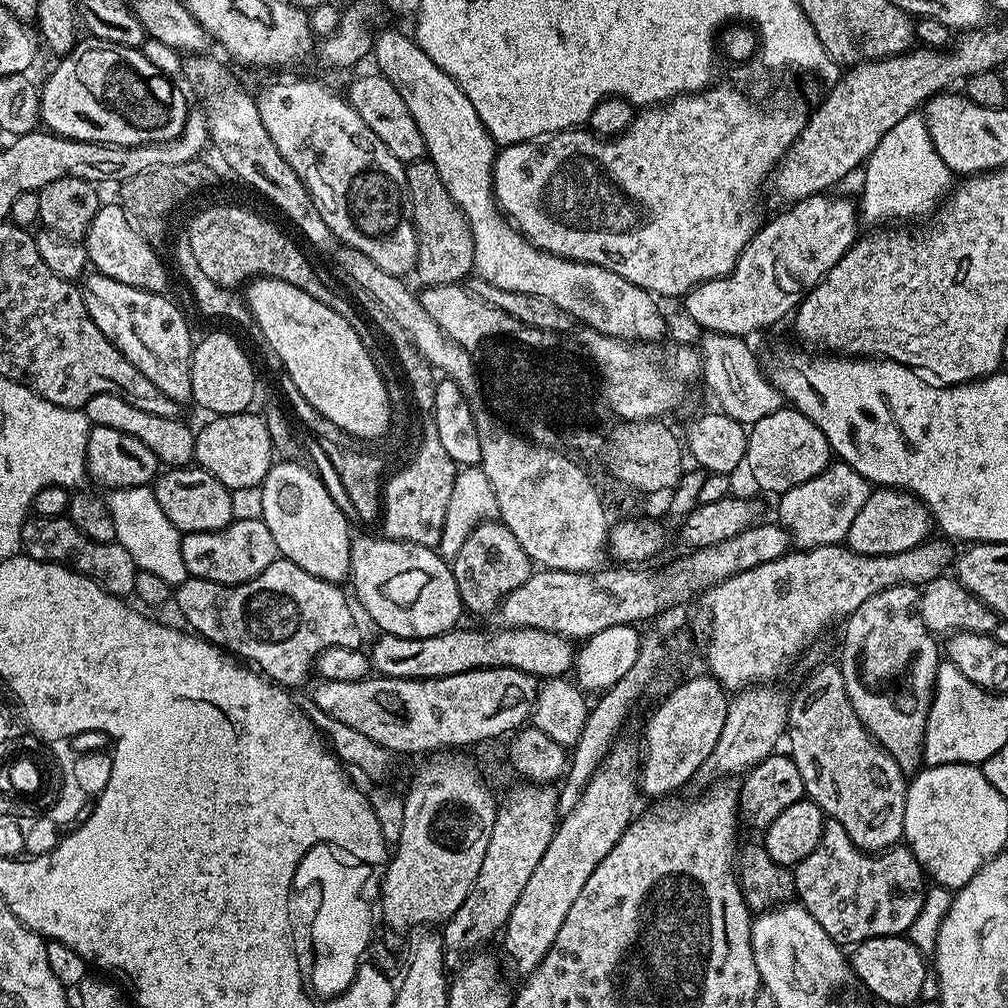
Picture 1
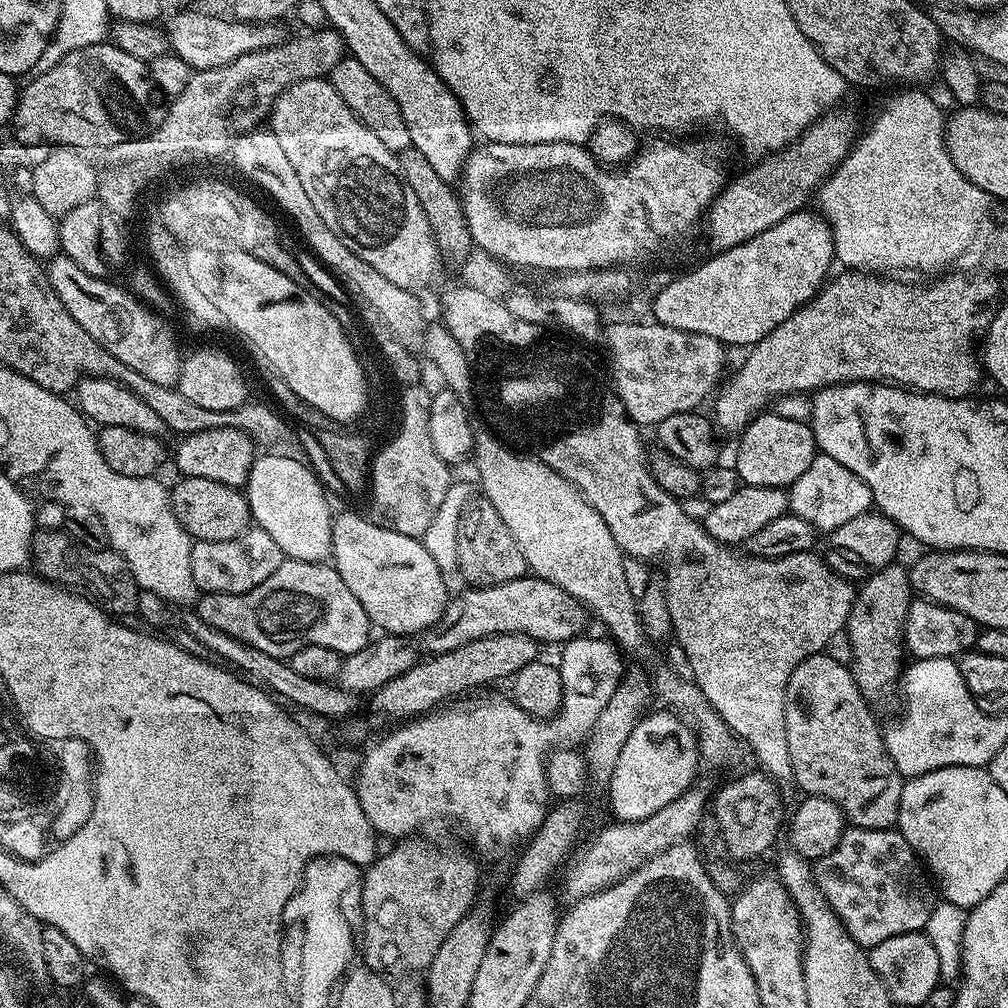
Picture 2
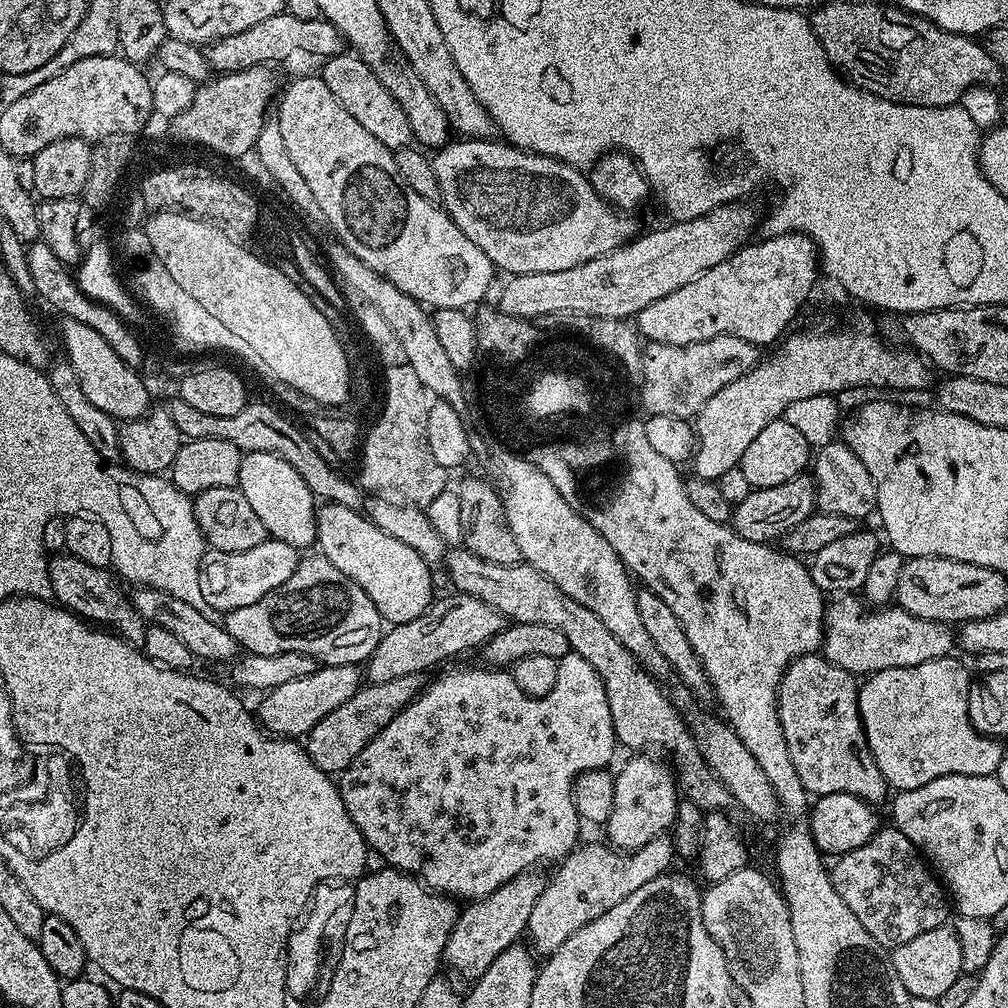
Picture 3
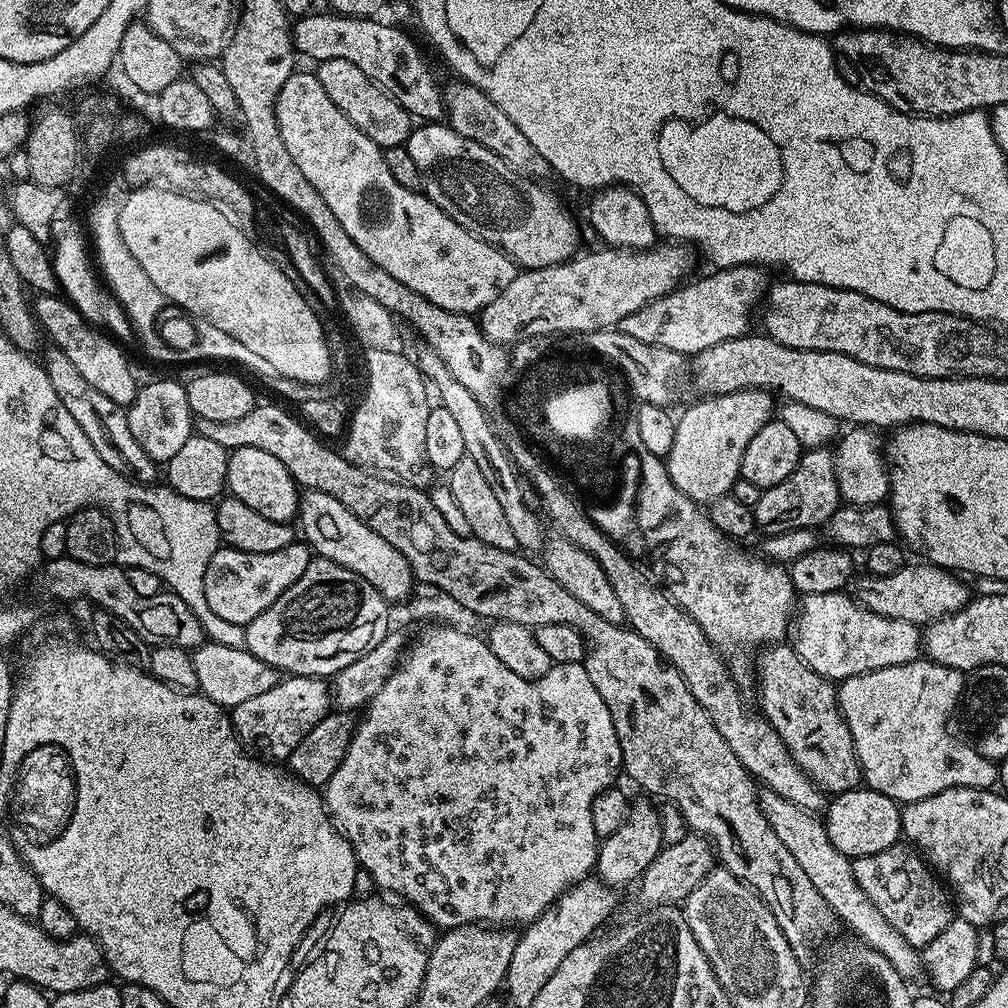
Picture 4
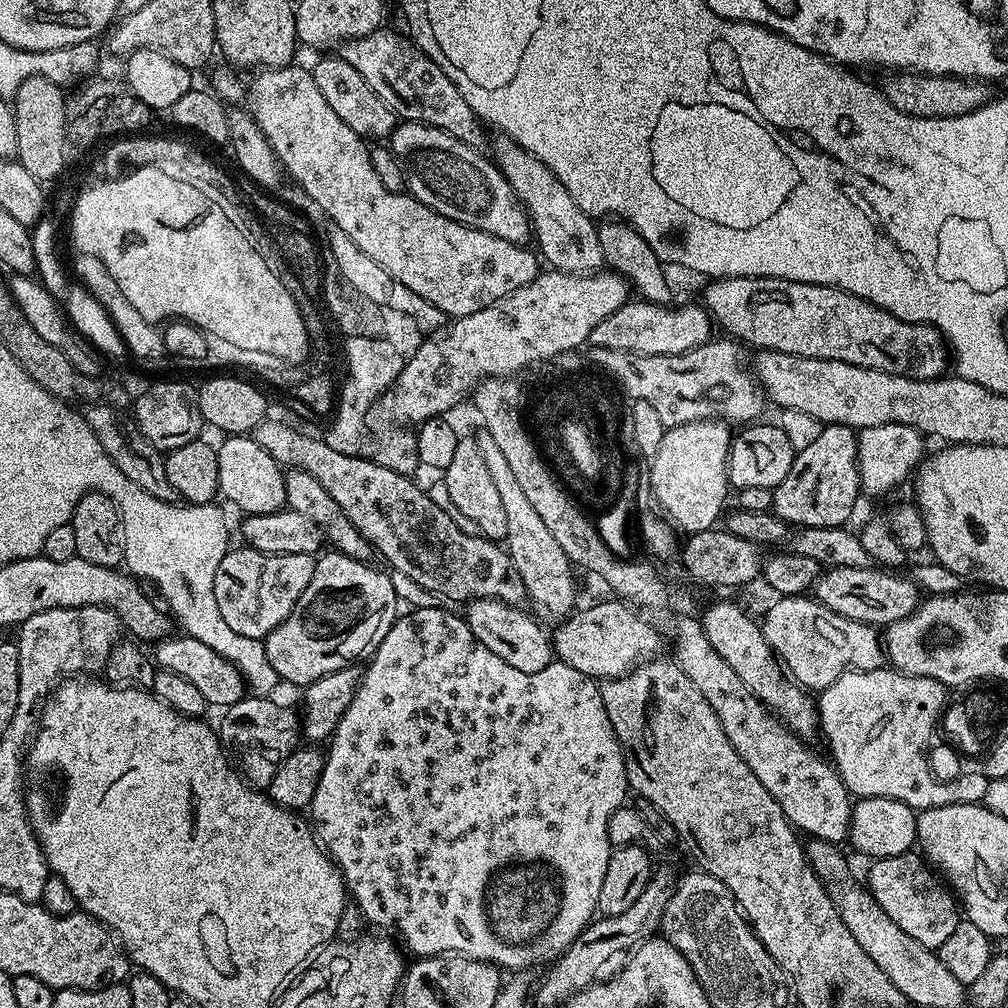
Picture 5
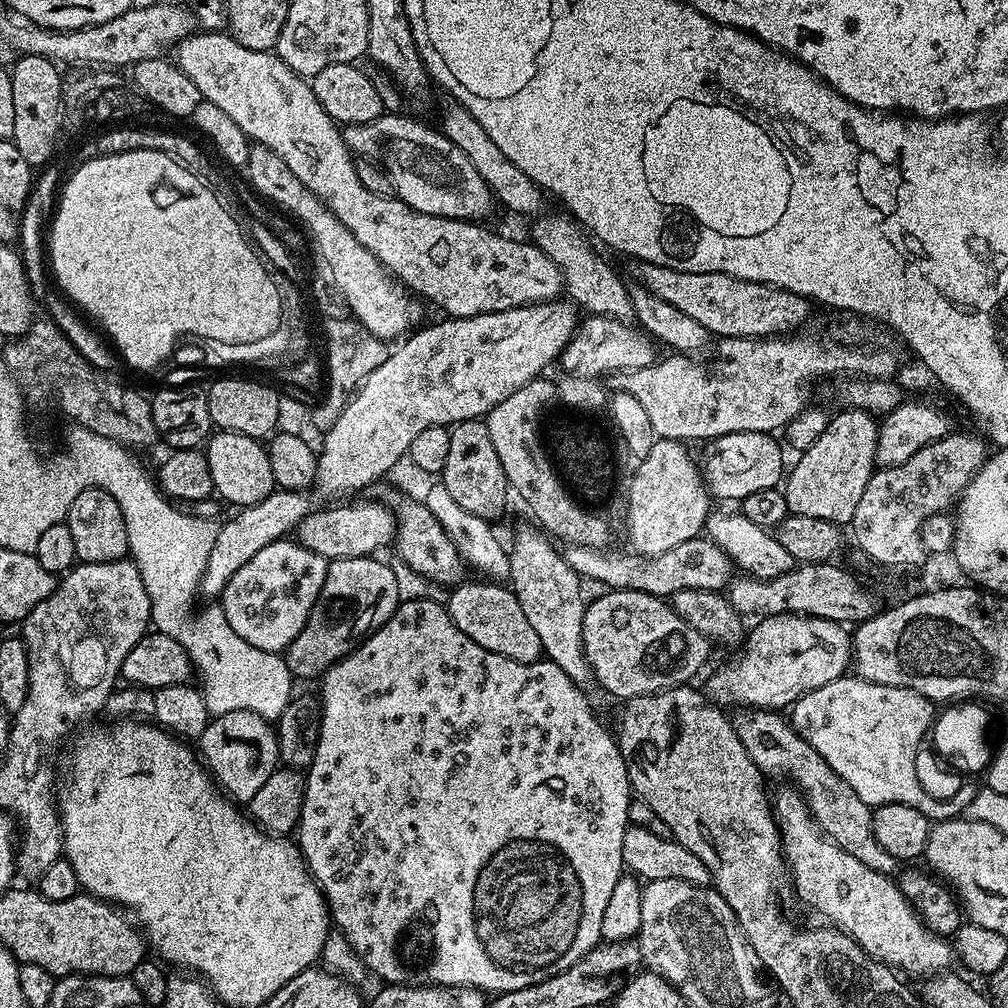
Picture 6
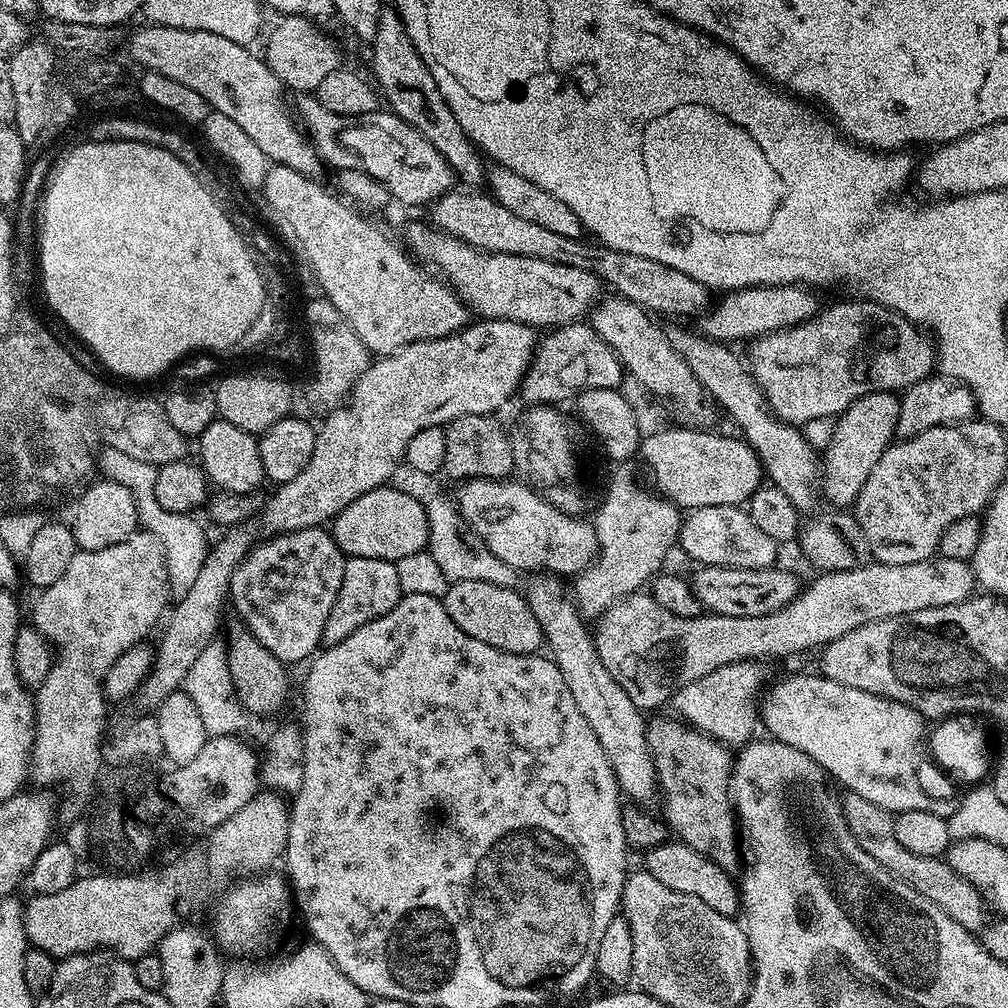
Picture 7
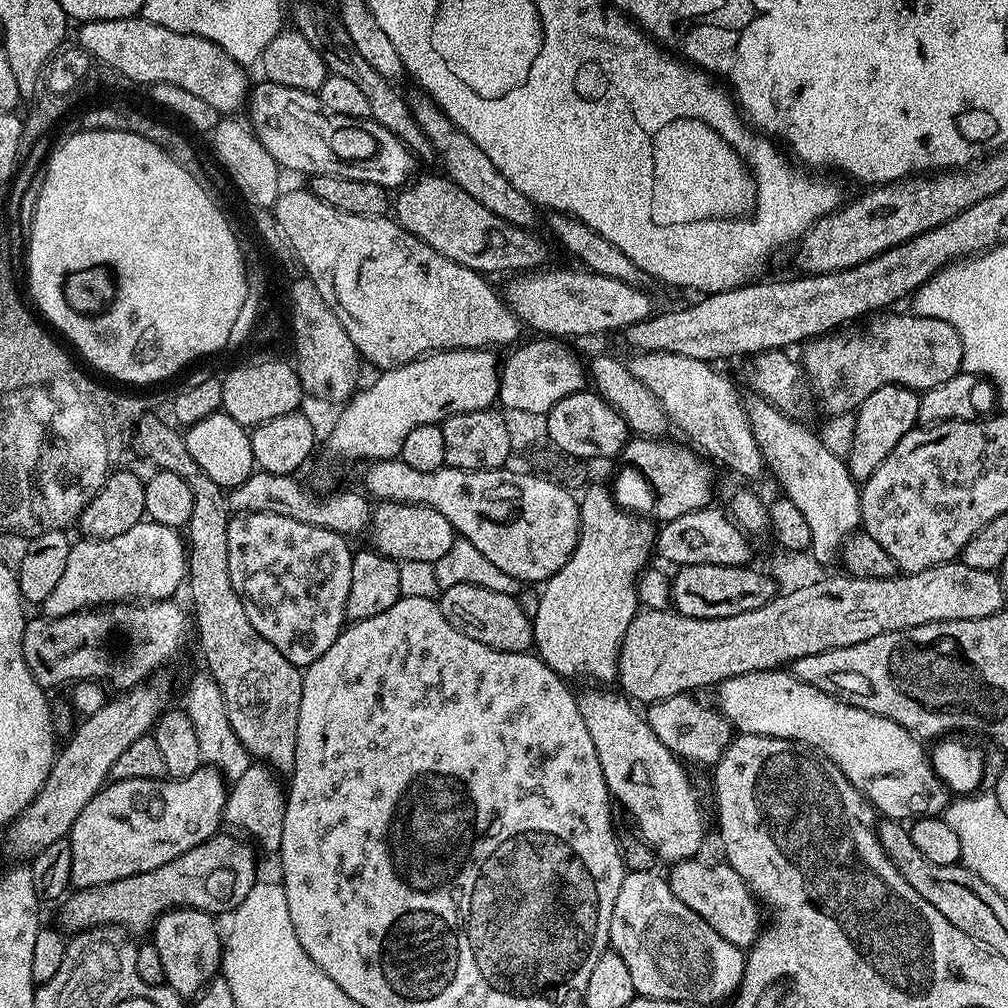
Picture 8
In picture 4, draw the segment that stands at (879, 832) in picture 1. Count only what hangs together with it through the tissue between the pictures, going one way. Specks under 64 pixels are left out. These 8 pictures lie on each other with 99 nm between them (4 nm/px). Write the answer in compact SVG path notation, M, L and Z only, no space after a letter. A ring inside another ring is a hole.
M781 642L765 647L758 656L758 688L760 684L759 711L774 726L774 730L786 742L786 748L798 762L798 766L825 793L848 792L862 784L858 754L854 750L854 738L850 738L850 726L846 726L844 716L838 707L838 688L833 681L822 674L810 670L800 661L791 643Z

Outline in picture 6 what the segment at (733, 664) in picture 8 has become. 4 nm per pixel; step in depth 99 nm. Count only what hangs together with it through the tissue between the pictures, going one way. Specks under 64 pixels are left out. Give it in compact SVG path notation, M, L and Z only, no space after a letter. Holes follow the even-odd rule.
M632 589L608 590L605 596L589 603L582 618L582 646L592 667L595 683L601 684L612 696L621 696L627 702L635 696L652 696L668 688L678 688L692 682L700 672L700 667L708 660L708 637L698 634L694 626L682 622L671 603L659 596Z

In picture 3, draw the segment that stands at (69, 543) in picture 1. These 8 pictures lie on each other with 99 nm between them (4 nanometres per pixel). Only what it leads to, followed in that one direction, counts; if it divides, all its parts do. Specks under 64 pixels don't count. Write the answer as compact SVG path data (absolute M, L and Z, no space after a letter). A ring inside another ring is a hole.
M56 554L48 561L46 580L50 585L50 592L52 588L51 595L77 616L96 626L107 626L129 642L143 641L146 631L145 621L140 619L129 593L127 591L124 593L120 589L121 581L108 568L90 566L90 562L82 562L82 558Z

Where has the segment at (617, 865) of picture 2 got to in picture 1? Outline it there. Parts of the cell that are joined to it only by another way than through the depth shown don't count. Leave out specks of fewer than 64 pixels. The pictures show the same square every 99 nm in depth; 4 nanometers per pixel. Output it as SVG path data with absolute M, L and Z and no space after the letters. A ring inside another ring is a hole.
M749 686L729 699L726 726L722 726L722 734L718 734L718 746L710 750L710 758L696 771L695 783L708 786L715 781L712 780L715 776L747 774L755 764L761 764L777 751L776 743L782 740L788 726L790 696L787 691L772 687L776 686Z

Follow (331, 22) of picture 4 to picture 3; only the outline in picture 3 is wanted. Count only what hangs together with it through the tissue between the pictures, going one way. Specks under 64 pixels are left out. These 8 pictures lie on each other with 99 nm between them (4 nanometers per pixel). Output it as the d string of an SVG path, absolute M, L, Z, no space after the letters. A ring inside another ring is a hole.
M282 11L274 14L274 18L266 18L258 22L250 30L242 30L242 34L230 34L219 40L213 40L207 45L206 57L209 69L213 73L223 74L246 70L255 64L271 65L272 60L288 60L295 52L309 52L312 56L327 58L337 56L345 51L346 41L344 35L323 18L311 20L310 18L294 18L294 14Z

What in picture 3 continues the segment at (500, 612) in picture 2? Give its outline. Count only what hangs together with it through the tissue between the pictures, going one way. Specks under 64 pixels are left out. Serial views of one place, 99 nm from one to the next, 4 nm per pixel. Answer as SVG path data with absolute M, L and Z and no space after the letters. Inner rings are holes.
M456 592L454 598L455 604L440 617L425 614L410 622L393 625L388 630L390 632L387 631L381 637L366 662L367 679L378 684L394 680L395 677L425 673L426 669L456 654L485 645L486 641L505 627L504 617L488 603L466 595L465 592Z

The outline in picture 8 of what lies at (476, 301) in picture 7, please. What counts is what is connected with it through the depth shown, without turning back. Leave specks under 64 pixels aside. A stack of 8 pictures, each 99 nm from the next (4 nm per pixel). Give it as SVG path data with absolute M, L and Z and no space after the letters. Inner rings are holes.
M528 270L516 274L505 288L502 295L512 312L520 319L521 325L533 328L533 333L543 334L548 338L568 338L564 336L592 336L595 332L616 332L634 326L653 315L652 300L647 291L618 282L618 278L606 278L597 272L548 272L549 270Z

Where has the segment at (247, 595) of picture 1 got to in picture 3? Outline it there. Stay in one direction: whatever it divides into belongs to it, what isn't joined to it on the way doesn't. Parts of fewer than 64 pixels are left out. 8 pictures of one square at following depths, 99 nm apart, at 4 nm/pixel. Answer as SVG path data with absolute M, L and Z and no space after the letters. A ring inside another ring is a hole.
M323 554L301 559L300 564L270 594L250 606L223 613L226 631L236 639L245 653L273 656L283 652L301 652L313 656L321 665L363 665L382 637L382 617L370 602L366 590L355 584Z

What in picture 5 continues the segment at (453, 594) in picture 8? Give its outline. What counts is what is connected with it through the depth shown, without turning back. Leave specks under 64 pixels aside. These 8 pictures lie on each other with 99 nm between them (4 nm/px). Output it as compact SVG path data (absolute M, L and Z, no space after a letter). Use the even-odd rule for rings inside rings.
M490 598L467 601L466 608L466 619L474 638L478 638L486 650L498 654L502 662L514 666L514 670L534 674L538 670L546 670L546 666L554 662L549 629L544 629L547 627L531 611L523 612L523 607Z

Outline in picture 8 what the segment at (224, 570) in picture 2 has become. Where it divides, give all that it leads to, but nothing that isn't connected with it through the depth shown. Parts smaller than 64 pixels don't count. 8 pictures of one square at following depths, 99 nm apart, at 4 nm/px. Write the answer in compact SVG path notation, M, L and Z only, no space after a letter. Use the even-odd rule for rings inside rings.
M245 512L236 514L228 522L228 545L230 546L230 582L242 598L242 607L250 618L254 630L266 638L280 651L282 658L303 670L309 664L322 658L330 646L340 637L346 624L344 611L346 598L350 598L352 577L351 548L345 537L334 530L310 526L294 518L282 518L278 514Z

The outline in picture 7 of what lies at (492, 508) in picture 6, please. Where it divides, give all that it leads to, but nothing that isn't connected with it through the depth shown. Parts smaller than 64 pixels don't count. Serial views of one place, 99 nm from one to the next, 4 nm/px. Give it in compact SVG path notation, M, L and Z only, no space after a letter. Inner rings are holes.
M466 414L443 425L446 434L446 462L443 470L445 477L449 476L450 479L456 480L455 482L463 482L466 480L502 480L513 475L510 432L507 427L504 429L496 419L497 417L492 414L487 416Z

